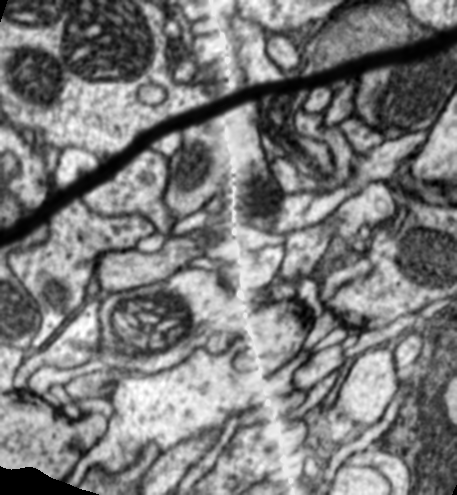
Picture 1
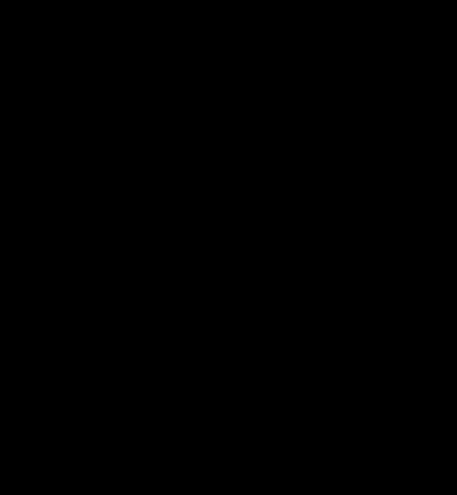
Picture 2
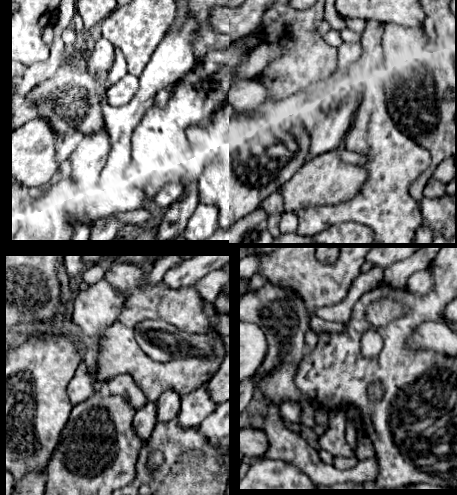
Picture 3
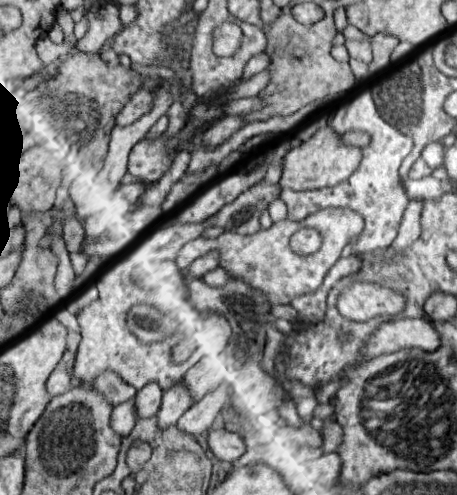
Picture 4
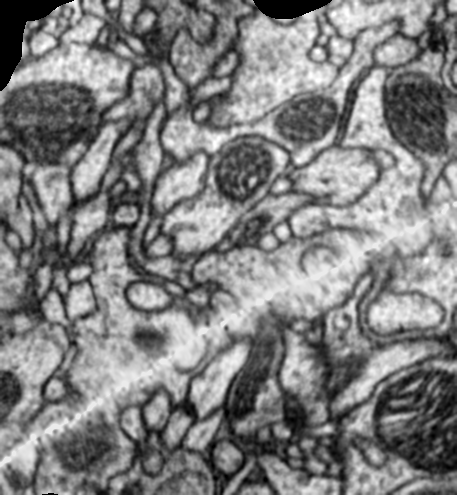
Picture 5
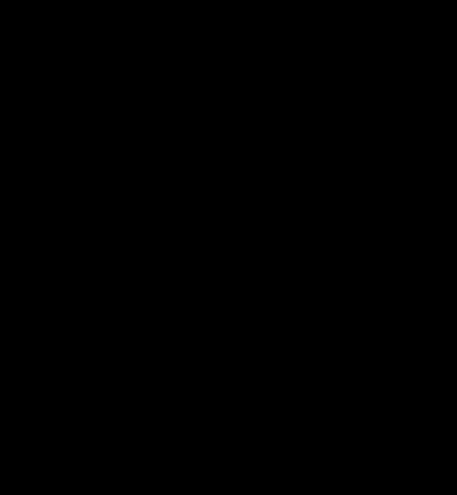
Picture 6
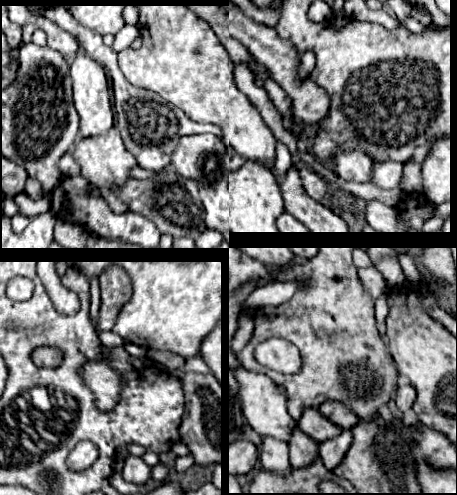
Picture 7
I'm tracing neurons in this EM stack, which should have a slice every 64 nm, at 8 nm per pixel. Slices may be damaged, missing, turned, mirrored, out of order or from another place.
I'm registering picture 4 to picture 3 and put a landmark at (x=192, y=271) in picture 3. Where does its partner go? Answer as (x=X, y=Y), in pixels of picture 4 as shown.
(x=166, y=245)

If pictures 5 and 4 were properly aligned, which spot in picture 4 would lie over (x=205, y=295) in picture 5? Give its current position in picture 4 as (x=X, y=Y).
(x=194, y=274)

